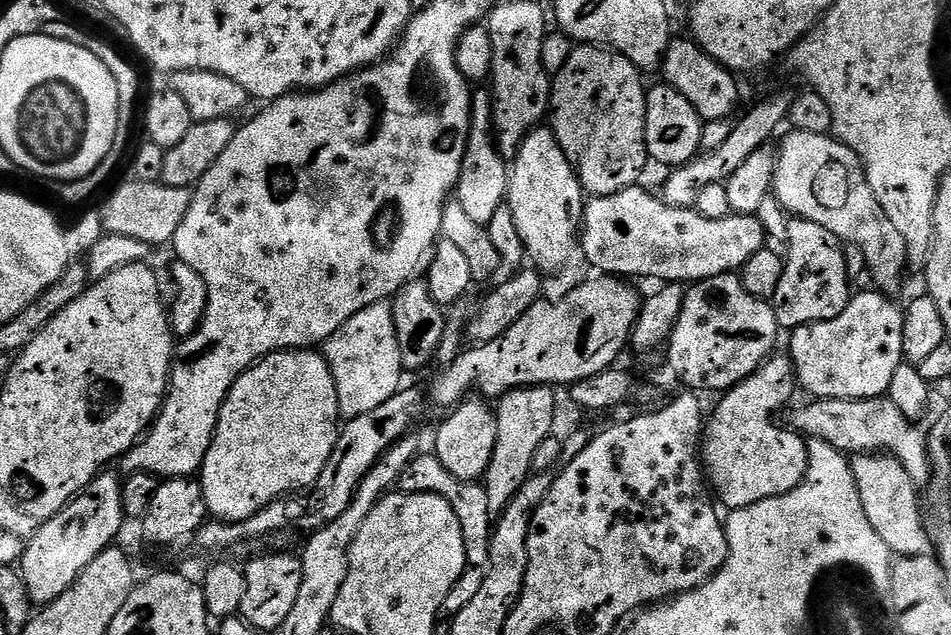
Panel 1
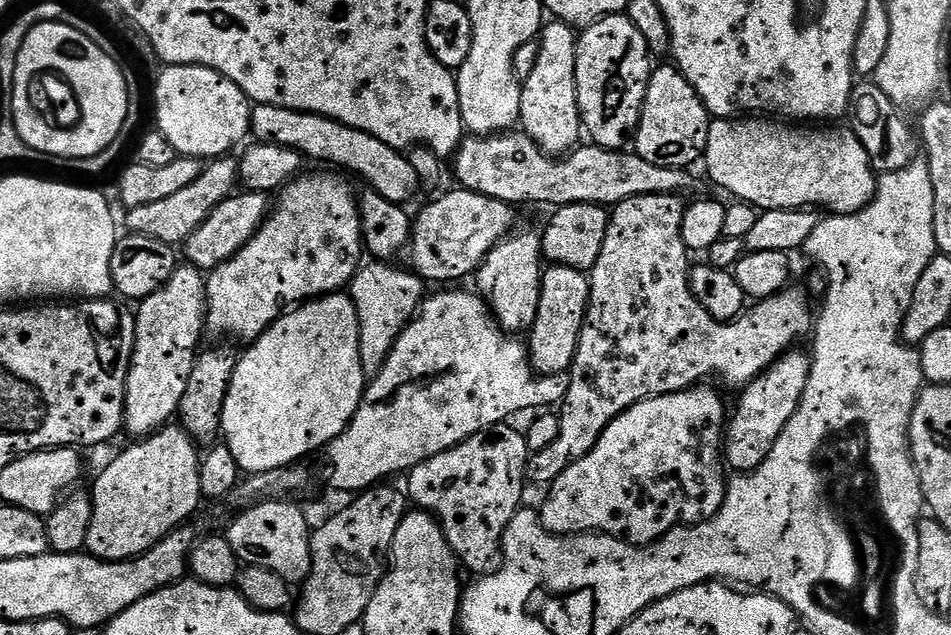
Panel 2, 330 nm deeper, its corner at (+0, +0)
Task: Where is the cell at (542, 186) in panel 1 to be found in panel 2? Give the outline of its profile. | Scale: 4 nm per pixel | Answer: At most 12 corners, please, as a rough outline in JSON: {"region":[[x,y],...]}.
{"region":[[548,22],[520,89],[522,130],[548,155],[581,143],[573,25]]}

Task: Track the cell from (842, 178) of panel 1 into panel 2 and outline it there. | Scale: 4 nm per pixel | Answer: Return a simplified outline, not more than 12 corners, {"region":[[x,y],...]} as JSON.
{"region":[[716,118],[702,160],[757,210],[851,216],[878,176],[851,127]]}

